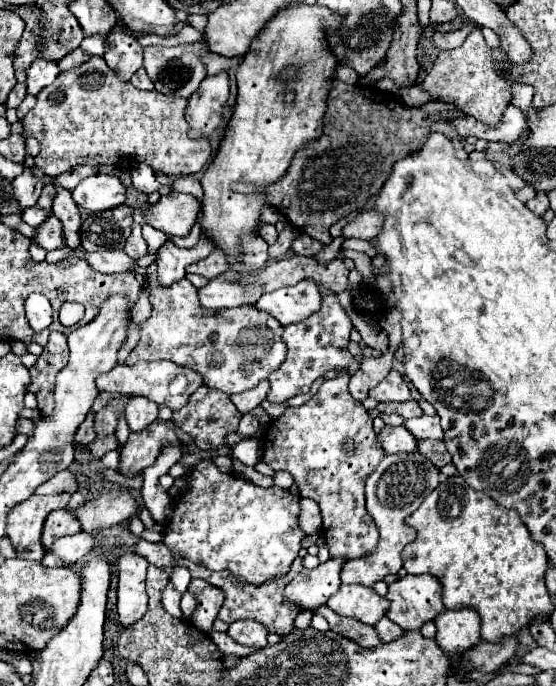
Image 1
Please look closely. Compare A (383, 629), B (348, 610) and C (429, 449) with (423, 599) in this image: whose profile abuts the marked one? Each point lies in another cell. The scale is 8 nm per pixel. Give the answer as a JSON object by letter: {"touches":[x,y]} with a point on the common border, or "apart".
{"A":{"touches":[394,622]},"B":{"touches":[388,605]},"C":"apart"}

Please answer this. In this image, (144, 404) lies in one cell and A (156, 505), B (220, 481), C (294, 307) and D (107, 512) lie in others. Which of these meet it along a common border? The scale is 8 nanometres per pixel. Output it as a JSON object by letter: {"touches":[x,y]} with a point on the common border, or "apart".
{"A":"apart","B":"apart","C":"apart","D":"apart"}

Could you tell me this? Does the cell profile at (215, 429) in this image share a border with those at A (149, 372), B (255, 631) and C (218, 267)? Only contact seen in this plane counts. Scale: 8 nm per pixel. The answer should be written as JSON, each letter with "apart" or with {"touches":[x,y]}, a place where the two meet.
{"A":{"touches":[188,398]},"B":"apart","C":"apart"}

